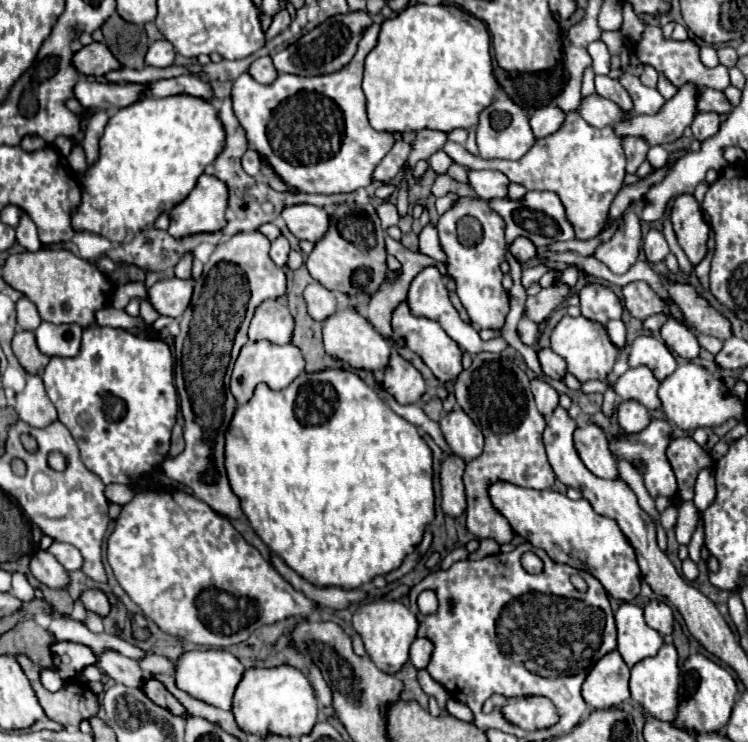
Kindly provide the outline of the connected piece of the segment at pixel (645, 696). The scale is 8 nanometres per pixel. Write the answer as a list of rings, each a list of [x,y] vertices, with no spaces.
[[[664,644],[660,652],[648,660],[640,660],[632,668],[630,676],[630,694],[634,702],[638,702],[650,716],[666,722],[674,722],[678,716],[678,684],[680,684],[680,668],[678,668],[678,652],[672,644]]]

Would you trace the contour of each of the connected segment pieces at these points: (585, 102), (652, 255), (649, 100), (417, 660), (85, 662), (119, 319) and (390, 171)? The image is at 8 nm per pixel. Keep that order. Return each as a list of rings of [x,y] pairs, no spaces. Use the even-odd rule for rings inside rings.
[[[600,94],[584,96],[584,98],[580,100],[578,114],[580,114],[590,126],[596,126],[596,128],[610,126],[612,122],[624,118],[624,114],[620,112],[620,108],[618,108],[614,102],[602,98]]]
[[[650,228],[650,232],[644,238],[644,252],[646,252],[648,262],[660,262],[668,256],[670,248],[668,248],[668,242],[660,230]]]
[[[622,72],[622,76],[620,76],[618,80],[620,80],[620,84],[630,92],[636,114],[654,116],[654,114],[658,114],[660,108],[666,104],[666,100],[660,96],[660,92],[654,90],[654,88],[644,86],[638,76],[628,74],[628,72]]]
[[[416,638],[410,648],[410,662],[416,668],[426,668],[432,656],[432,650],[434,650],[434,644],[428,638]]]
[[[56,642],[52,646],[52,656],[56,672],[66,682],[74,680],[86,666],[96,664],[96,654],[88,646],[76,642]]]
[[[102,308],[96,312],[96,322],[98,326],[112,326],[112,328],[122,328],[122,330],[134,330],[142,326],[142,316],[130,316],[126,310],[116,310],[116,308]]]
[[[398,140],[394,148],[384,156],[384,160],[376,166],[372,178],[376,182],[390,182],[402,170],[402,164],[406,162],[408,152],[410,152],[410,144],[404,140]]]

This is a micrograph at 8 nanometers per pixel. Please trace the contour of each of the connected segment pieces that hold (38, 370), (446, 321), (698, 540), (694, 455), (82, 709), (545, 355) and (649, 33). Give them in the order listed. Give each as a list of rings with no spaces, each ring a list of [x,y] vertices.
[[[20,330],[12,340],[12,350],[28,374],[44,374],[50,358],[38,350],[34,332]]]
[[[436,266],[424,268],[412,280],[410,290],[408,290],[408,306],[412,308],[412,314],[424,316],[424,318],[430,318],[430,320],[436,320],[448,332],[448,336],[452,340],[456,340],[460,344],[460,348],[466,350],[466,352],[472,352],[472,354],[478,354],[478,352],[502,352],[506,348],[504,338],[494,338],[490,342],[484,342],[472,326],[468,326],[466,322],[462,322],[462,318],[458,316],[458,312],[454,310],[454,306],[452,306],[452,302],[448,298],[448,290],[446,290],[446,286],[442,282],[442,274],[440,274],[440,270]]]
[[[698,512],[700,518],[698,518],[698,526],[696,526],[696,532],[688,544],[688,550],[690,550],[690,558],[698,564],[700,562],[700,548],[704,544],[704,528],[702,528],[702,512]]]
[[[690,436],[674,438],[668,446],[668,460],[674,466],[676,480],[678,480],[678,498],[692,500],[694,498],[694,484],[696,476],[702,468],[712,464],[712,456],[706,454]]]
[[[18,656],[18,660],[50,720],[62,726],[78,726],[82,720],[98,714],[98,696],[88,686],[70,682],[58,692],[48,692],[40,682],[40,668],[28,656]]]
[[[544,348],[538,352],[538,358],[540,358],[540,364],[542,364],[542,370],[548,378],[552,380],[562,380],[568,372],[568,364],[562,356],[558,356],[556,352],[552,352],[550,348]]]
[[[646,26],[644,28],[644,34],[638,38],[638,42],[630,42],[630,48],[634,52],[634,56],[642,62],[642,64],[650,64],[652,68],[656,68],[660,74],[664,74],[676,88],[688,84],[688,82],[694,82],[698,84],[700,88],[706,86],[706,88],[716,88],[716,90],[724,90],[728,84],[730,84],[730,78],[728,78],[728,68],[718,64],[716,68],[706,68],[702,62],[700,62],[700,56],[698,56],[698,44],[694,40],[674,40],[674,38],[664,38],[662,34],[662,28],[660,26]]]

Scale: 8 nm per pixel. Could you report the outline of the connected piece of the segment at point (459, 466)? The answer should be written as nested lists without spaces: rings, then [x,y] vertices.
[[[450,454],[442,462],[440,470],[440,482],[442,482],[442,508],[448,516],[456,518],[466,510],[466,494],[464,494],[464,484],[462,484],[462,474],[464,474],[466,462]]]

